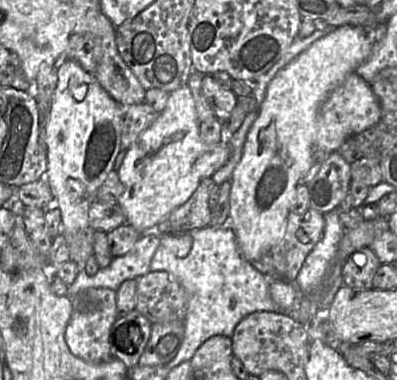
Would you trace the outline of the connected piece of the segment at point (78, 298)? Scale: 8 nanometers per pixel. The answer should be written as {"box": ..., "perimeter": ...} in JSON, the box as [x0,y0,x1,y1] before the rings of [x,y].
{"box":[65,288,118,364],"perimeter":[[[85,288],[69,296],[72,314],[65,331],[65,341],[76,357],[90,363],[101,364],[112,359],[110,331],[118,317],[116,291],[110,288]]]}

